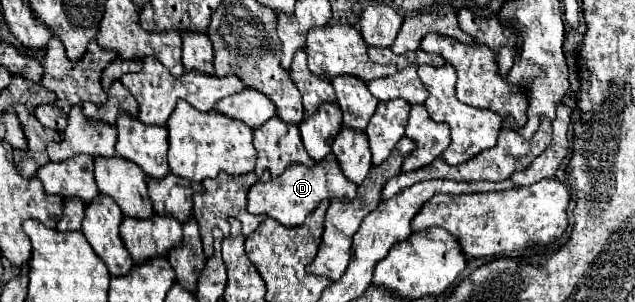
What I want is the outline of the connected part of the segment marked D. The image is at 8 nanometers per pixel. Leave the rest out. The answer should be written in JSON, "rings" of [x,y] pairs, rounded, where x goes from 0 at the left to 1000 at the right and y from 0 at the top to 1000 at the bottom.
{"rings":[[[517,510],[513,523],[510,523],[510,536],[498,536],[494,550],[469,550],[469,543],[463,543],[463,550],[454,550],[438,589],[428,589],[428,596],[422,596],[422,603],[403,603],[397,623],[394,623],[394,636],[391,636],[391,702],[394,709],[419,709],[419,715],[425,715],[425,722],[431,722],[431,728],[438,728],[441,742],[447,742],[447,748],[472,748],[476,735],[479,735],[479,722],[510,662],[510,656],[557,656],[561,649],[561,623],[564,616],[557,616],[557,603],[551,603],[542,576],[539,576],[539,556],[532,550],[532,530],[526,523],[526,510]]]}

